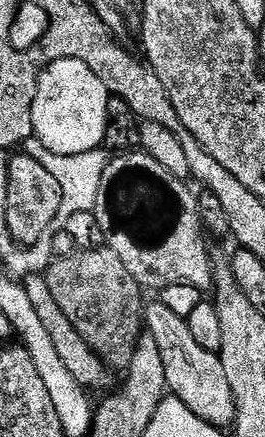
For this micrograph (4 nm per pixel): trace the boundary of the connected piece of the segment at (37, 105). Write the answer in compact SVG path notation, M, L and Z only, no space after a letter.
M58 58L39 77L31 109L34 137L45 149L61 158L100 149L107 131L108 97L105 84L97 80L89 64L76 58Z

